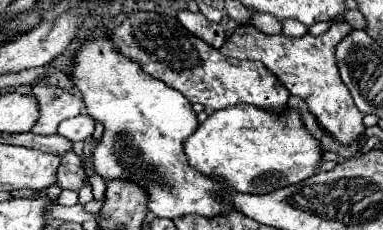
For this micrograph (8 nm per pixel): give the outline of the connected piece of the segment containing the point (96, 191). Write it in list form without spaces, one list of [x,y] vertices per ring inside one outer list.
[[[98,174],[91,176],[89,181],[92,185],[92,194],[95,200],[104,201],[105,200],[105,191],[106,191],[106,182]]]

